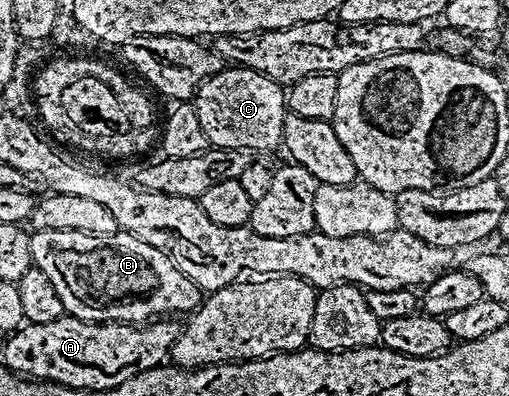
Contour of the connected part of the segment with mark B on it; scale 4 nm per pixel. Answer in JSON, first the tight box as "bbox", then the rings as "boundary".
{"bbox":[30,230,202,325],"boundary":[[[33,230],[30,235],[30,249],[34,266],[42,269],[46,277],[50,277],[58,297],[62,297],[65,312],[73,319],[81,319],[87,323],[147,325],[165,317],[176,317],[172,315],[187,316],[202,302],[200,286],[183,275],[174,265],[174,261],[166,257],[166,253],[127,233],[98,237],[77,231]]]}

